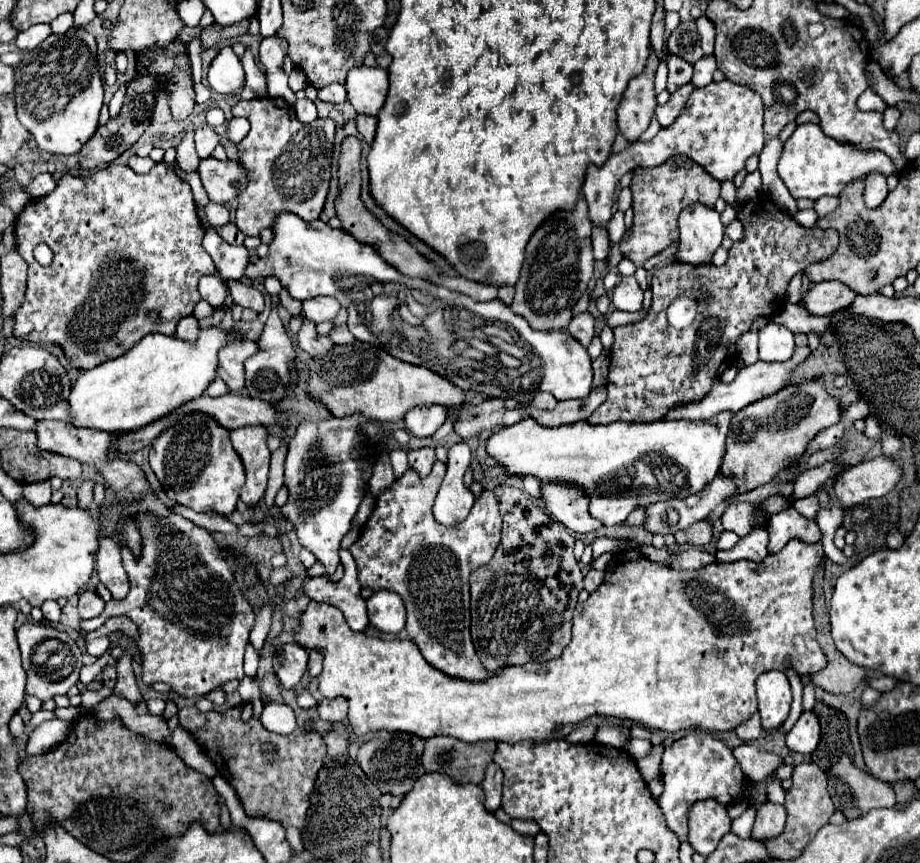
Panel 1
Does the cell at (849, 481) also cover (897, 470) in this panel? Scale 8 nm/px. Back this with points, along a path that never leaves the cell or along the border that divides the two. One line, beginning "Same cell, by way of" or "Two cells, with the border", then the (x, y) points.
Same cell, by way of (871, 471)

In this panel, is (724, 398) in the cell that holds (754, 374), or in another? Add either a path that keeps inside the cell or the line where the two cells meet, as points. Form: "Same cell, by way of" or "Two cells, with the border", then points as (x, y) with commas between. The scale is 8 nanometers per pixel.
Same cell, by way of (727, 398)

